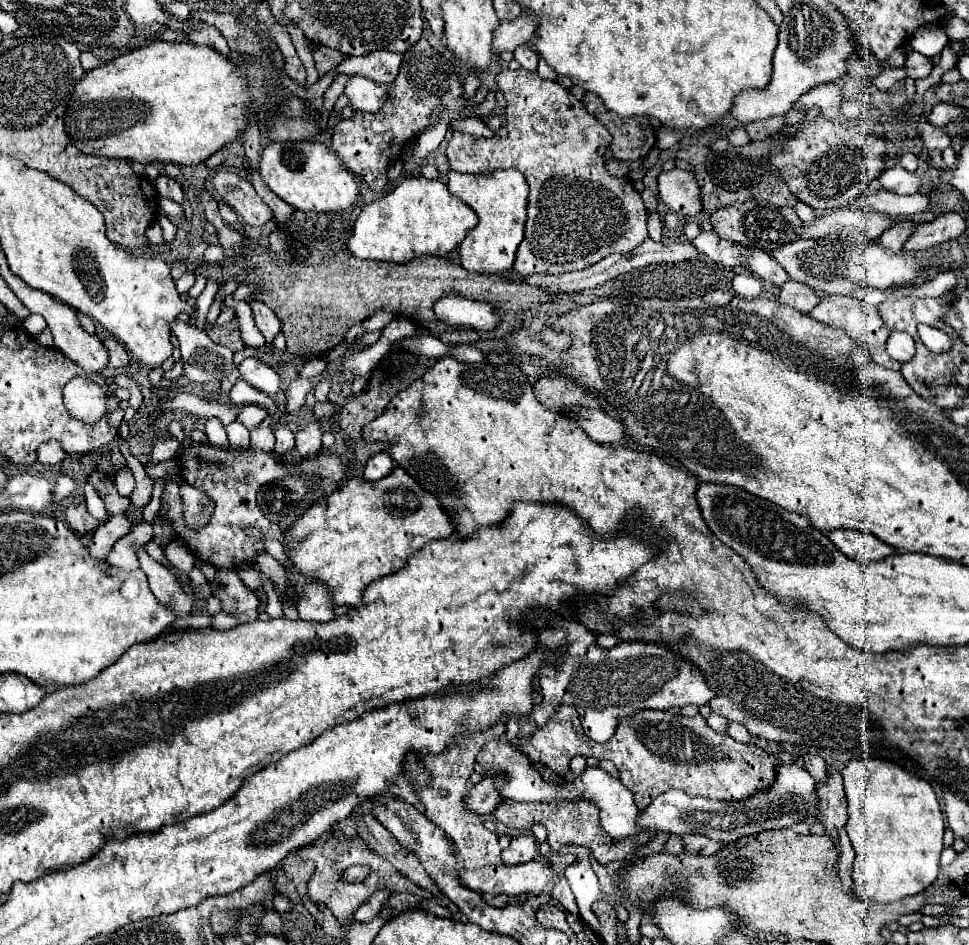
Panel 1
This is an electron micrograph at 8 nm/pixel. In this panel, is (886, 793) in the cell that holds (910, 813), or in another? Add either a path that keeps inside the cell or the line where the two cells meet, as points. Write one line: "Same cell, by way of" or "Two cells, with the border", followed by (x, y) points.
Same cell, by way of (907, 811)

